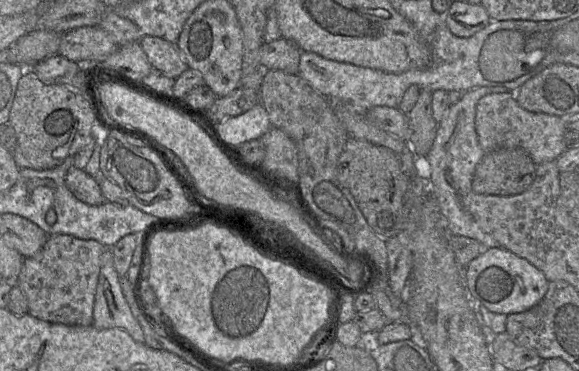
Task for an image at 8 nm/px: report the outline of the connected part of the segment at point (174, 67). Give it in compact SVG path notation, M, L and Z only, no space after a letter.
M143 36L139 44L152 68L161 71L166 76L177 78L188 69L177 44L153 36Z

